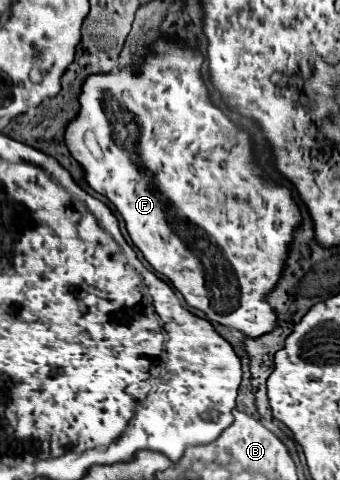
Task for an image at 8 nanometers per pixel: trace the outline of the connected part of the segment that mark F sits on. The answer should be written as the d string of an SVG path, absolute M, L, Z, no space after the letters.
M158 39L152 45L152 57L146 59L146 63L140 67L140 75L134 75L128 67L120 69L118 73L108 73L108 75L92 75L84 85L80 93L80 115L70 121L66 129L66 145L72 153L72 157L84 167L86 171L86 181L88 185L110 199L120 215L124 217L128 225L128 233L134 241L134 245L142 251L144 259L162 275L166 275L172 285L184 295L186 303L194 309L200 309L206 313L210 321L218 321L224 327L236 329L248 337L258 337L262 333L268 333L274 329L276 323L276 313L268 303L262 301L262 297L274 287L274 283L280 277L280 271L284 267L284 257L286 257L286 247L292 239L292 229L298 225L300 211L296 203L290 197L290 191L284 186L274 183L274 181L255 162L253 155L254 142L248 133L238 133L236 127L228 121L228 117L210 103L208 89L200 77L200 65L202 65L202 55L196 51L188 51L188 47L182 47L180 43L170 43L166 39Z

